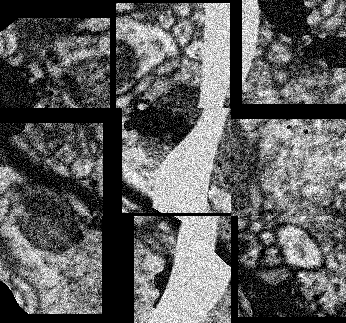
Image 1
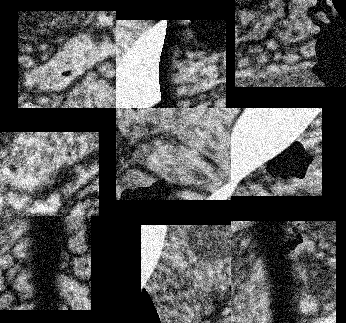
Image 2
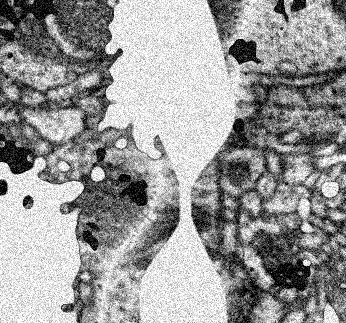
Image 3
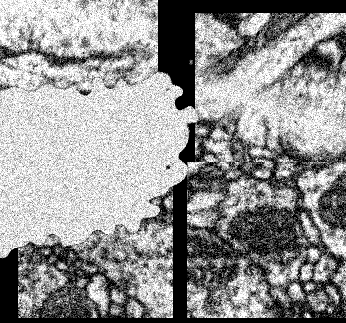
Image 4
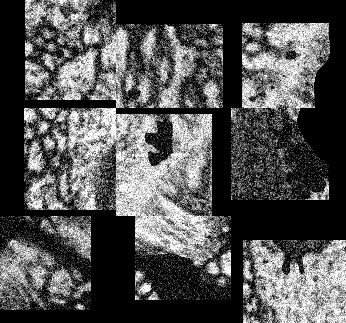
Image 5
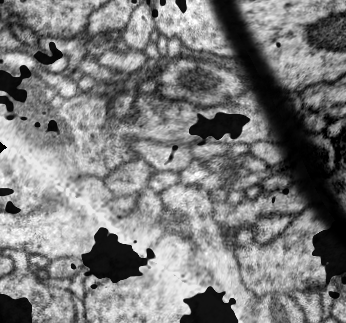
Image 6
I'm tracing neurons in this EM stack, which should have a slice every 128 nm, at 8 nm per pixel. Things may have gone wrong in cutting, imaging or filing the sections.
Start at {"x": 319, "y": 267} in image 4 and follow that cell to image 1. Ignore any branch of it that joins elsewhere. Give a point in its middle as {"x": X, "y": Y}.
{"x": 183, "y": 30}

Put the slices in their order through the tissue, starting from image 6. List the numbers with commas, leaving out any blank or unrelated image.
6, 2, 5, 3, 1, 4

